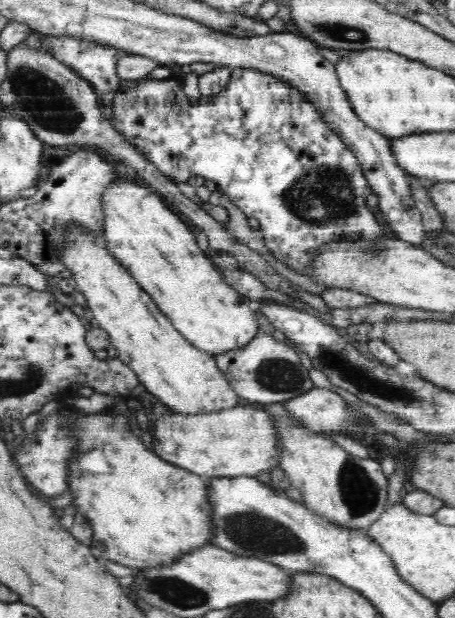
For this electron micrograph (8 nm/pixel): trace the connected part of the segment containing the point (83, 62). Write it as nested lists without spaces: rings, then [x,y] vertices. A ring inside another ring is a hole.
[[[53,36],[50,41],[53,57],[91,83],[99,96],[114,93],[120,87],[116,66],[118,58],[128,52],[68,36]]]

